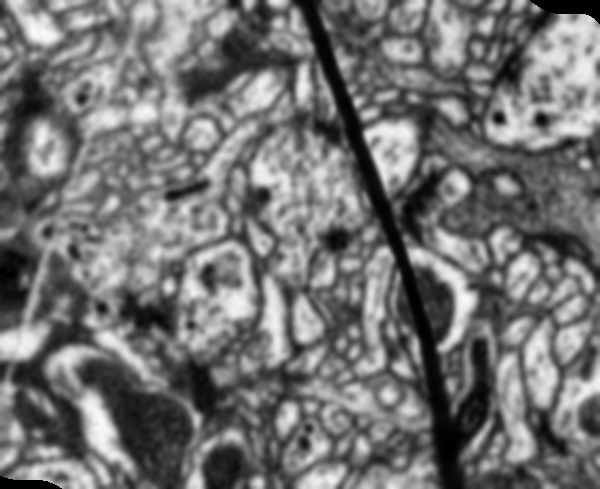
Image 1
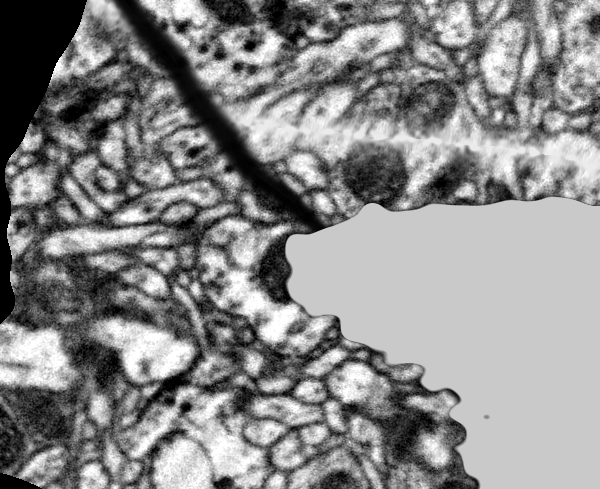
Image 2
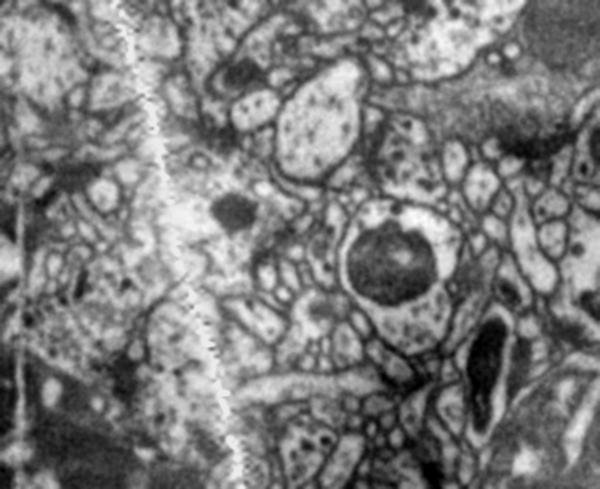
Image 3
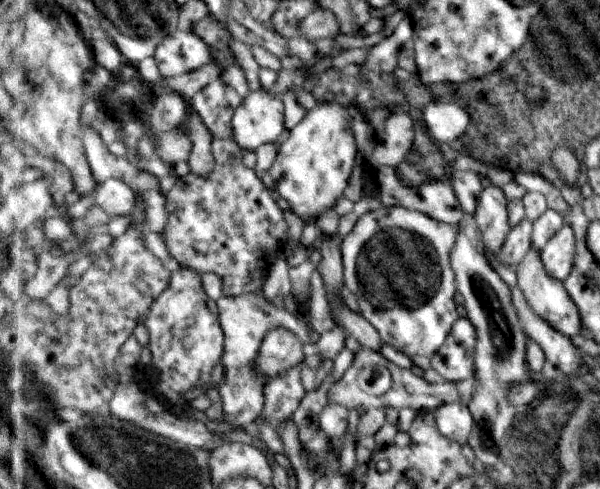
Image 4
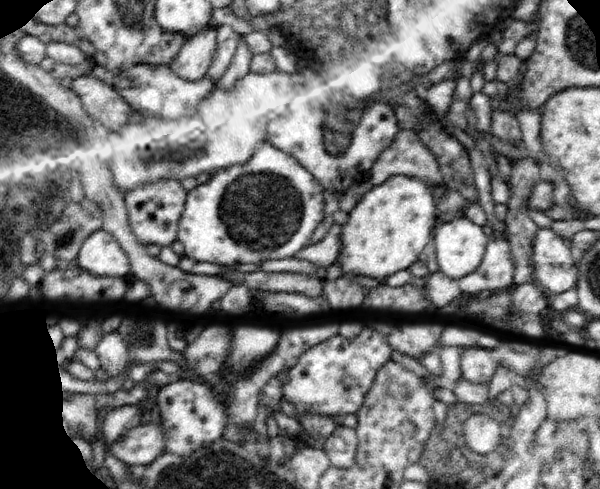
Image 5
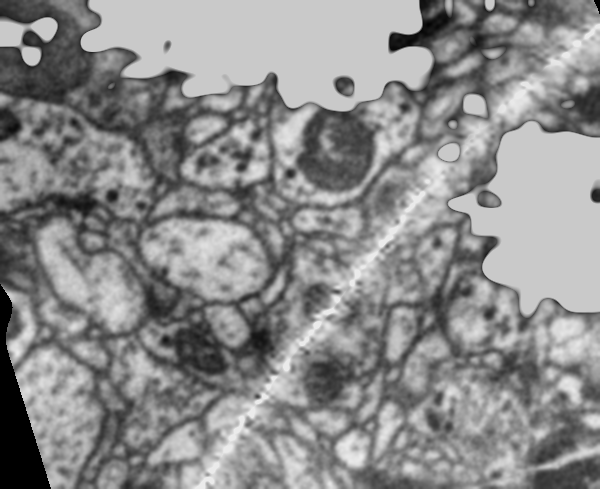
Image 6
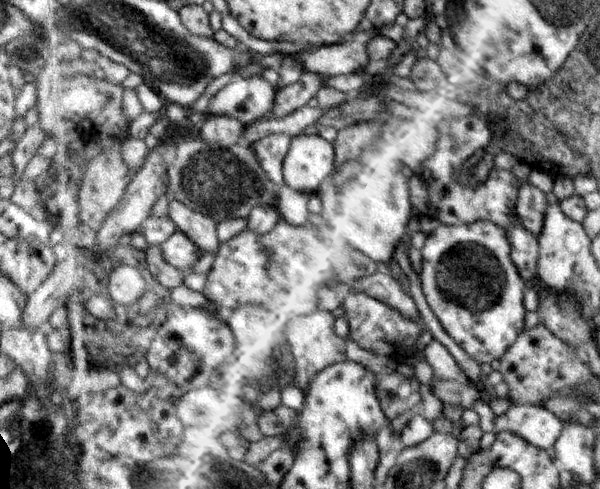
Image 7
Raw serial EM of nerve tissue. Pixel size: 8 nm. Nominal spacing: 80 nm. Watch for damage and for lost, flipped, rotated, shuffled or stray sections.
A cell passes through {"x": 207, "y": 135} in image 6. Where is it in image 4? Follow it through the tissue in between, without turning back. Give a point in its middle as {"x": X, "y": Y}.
{"x": 468, "y": 185}

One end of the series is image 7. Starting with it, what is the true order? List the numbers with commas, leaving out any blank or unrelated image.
7, 5, 4, 1, 3, 6, 2

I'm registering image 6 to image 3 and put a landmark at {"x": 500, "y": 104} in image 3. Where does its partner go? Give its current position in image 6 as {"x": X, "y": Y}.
{"x": 149, "y": 92}

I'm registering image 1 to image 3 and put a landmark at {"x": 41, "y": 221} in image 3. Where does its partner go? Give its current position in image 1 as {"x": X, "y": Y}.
{"x": 116, "y": 132}

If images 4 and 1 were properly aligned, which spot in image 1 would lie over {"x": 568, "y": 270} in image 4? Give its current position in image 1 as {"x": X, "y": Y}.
{"x": 571, "y": 365}

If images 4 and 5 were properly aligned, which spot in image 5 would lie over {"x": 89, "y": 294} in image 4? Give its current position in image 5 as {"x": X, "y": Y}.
{"x": 416, "y": 446}

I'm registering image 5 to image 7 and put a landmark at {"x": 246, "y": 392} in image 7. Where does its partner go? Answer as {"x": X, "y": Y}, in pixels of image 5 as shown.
{"x": 310, "y": 409}

